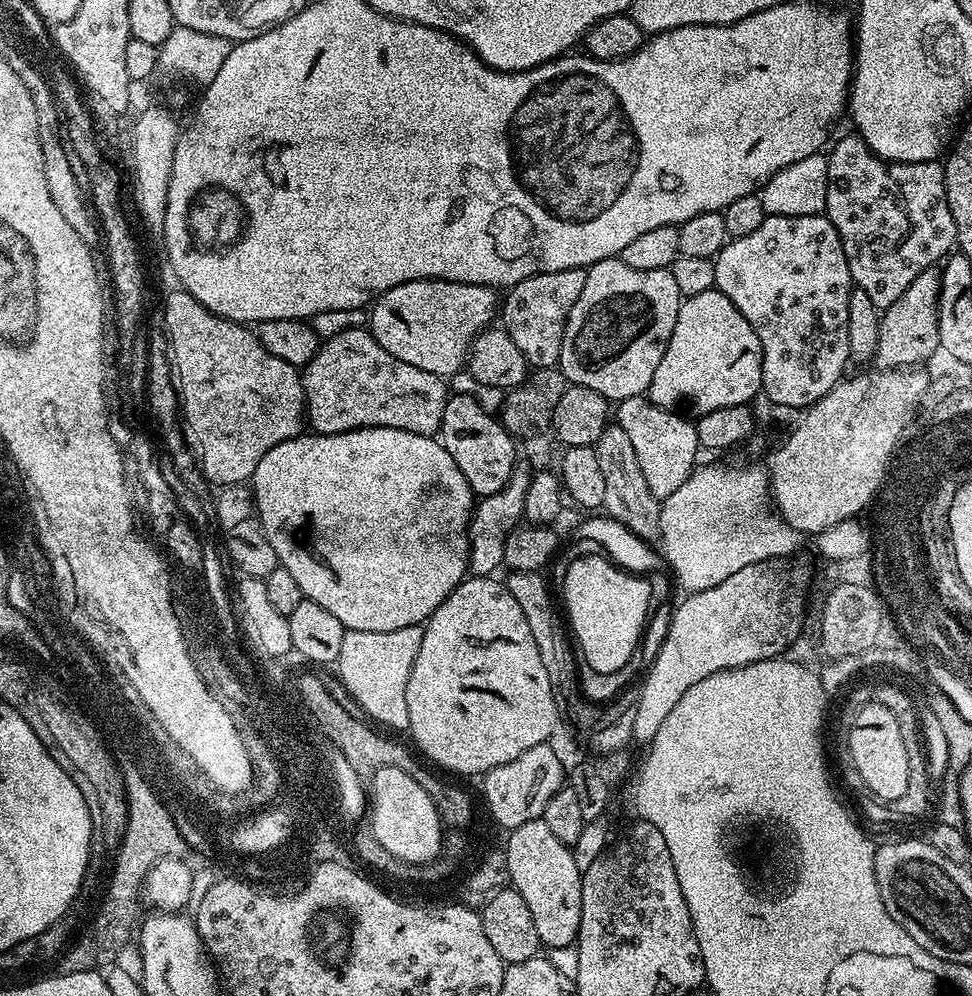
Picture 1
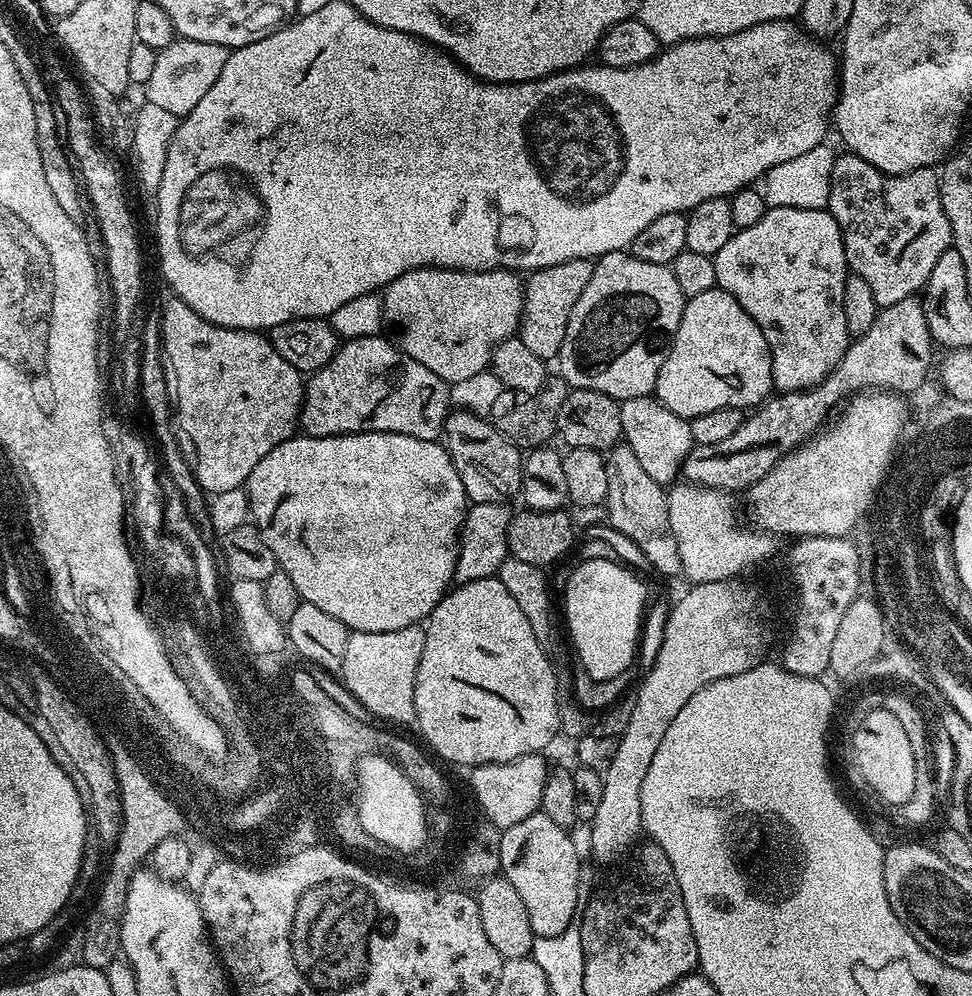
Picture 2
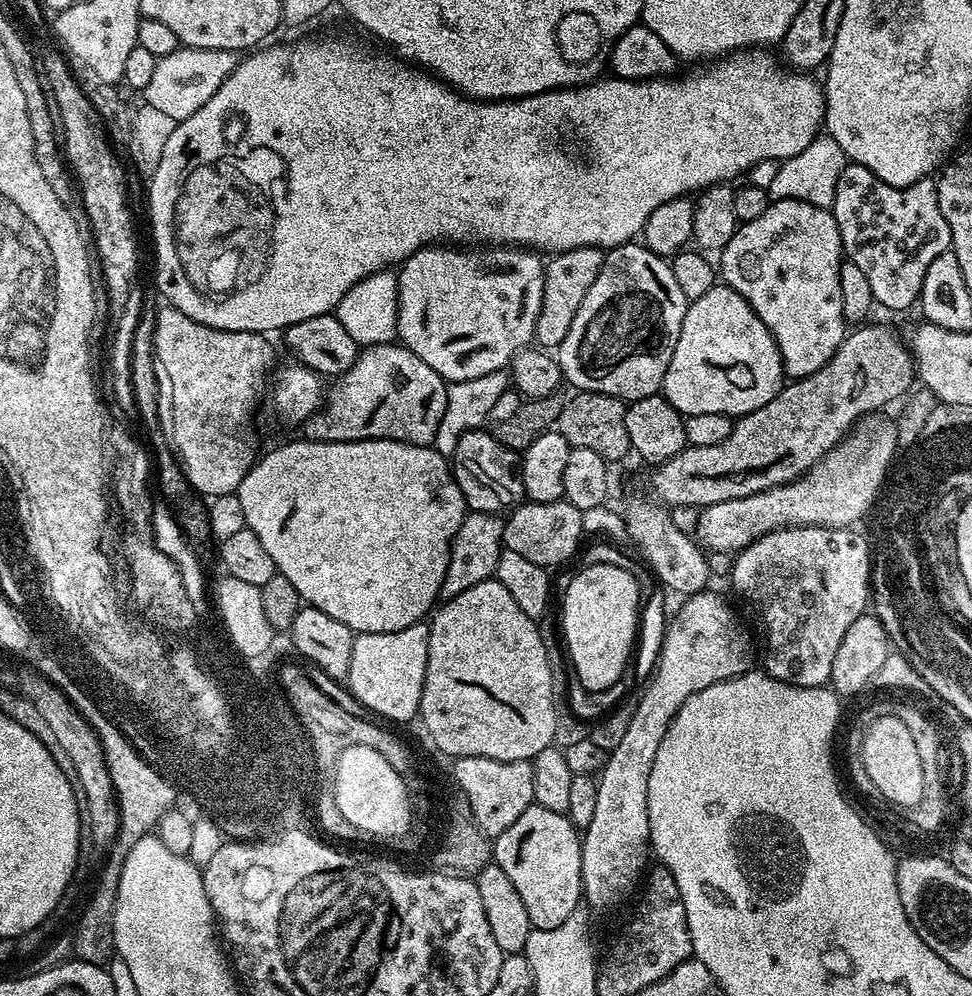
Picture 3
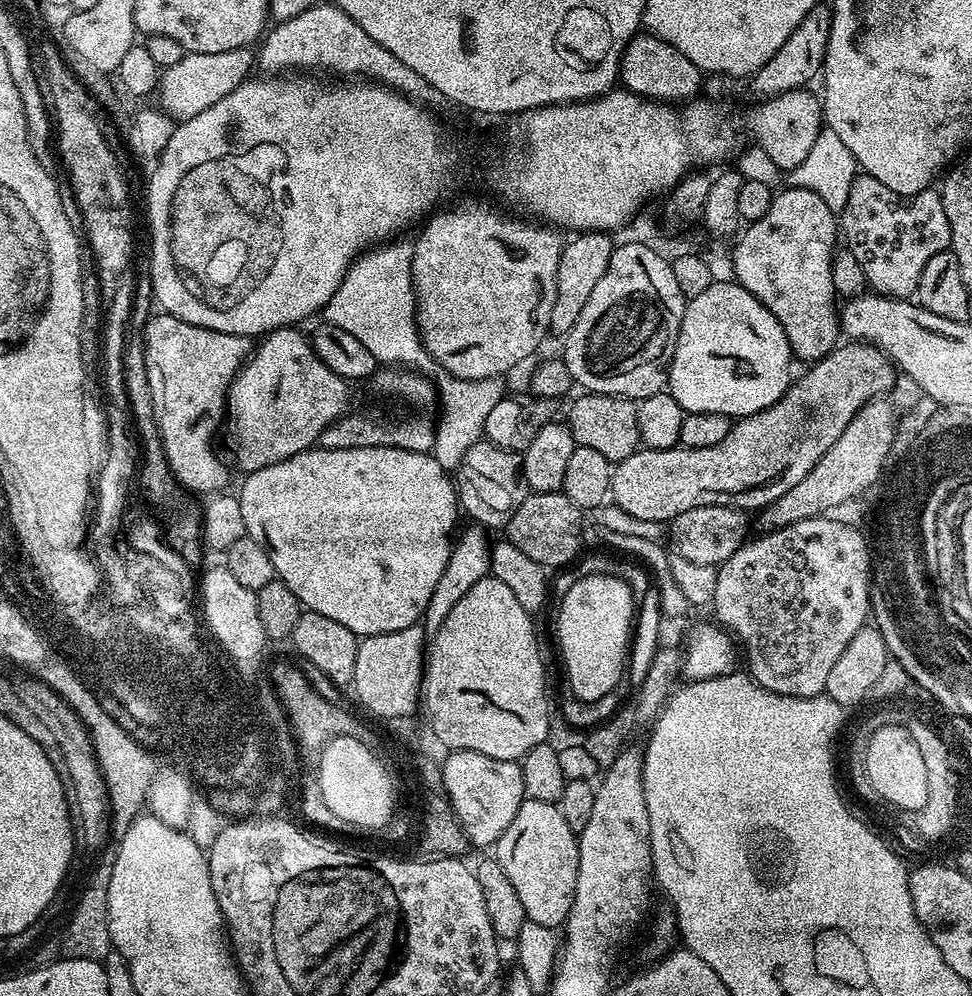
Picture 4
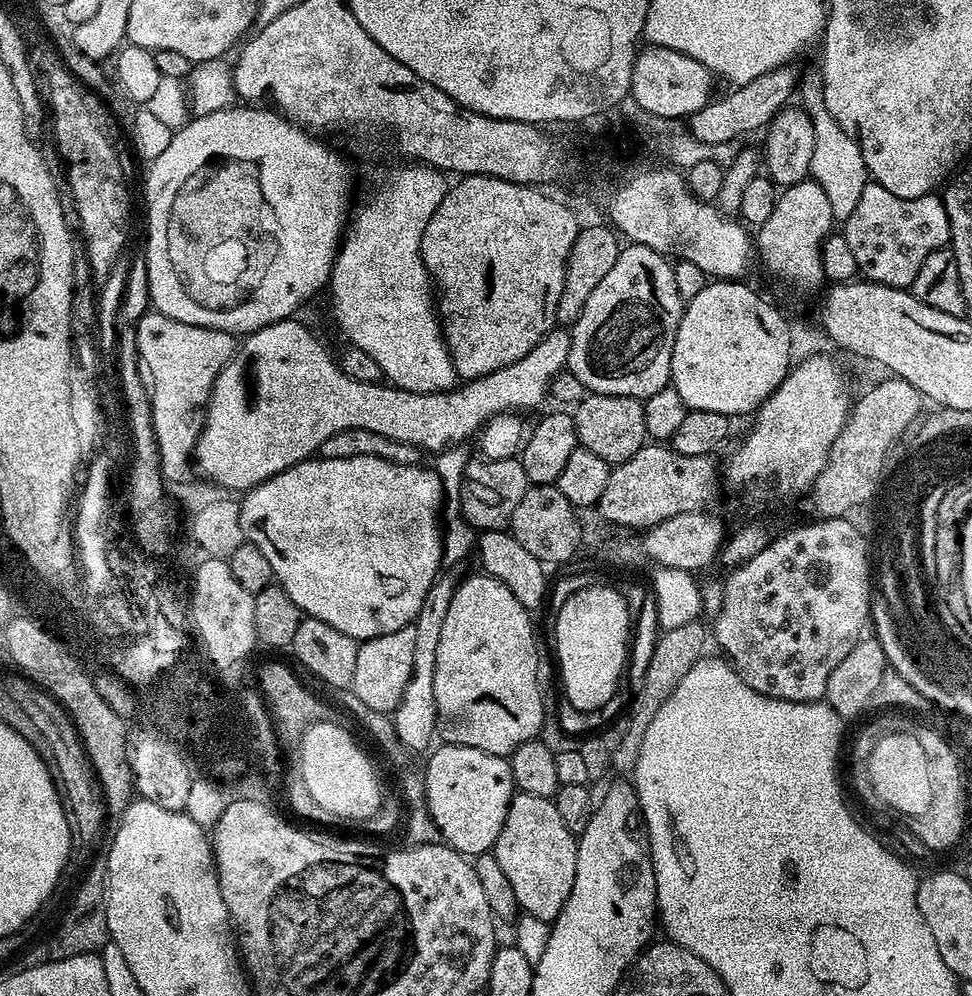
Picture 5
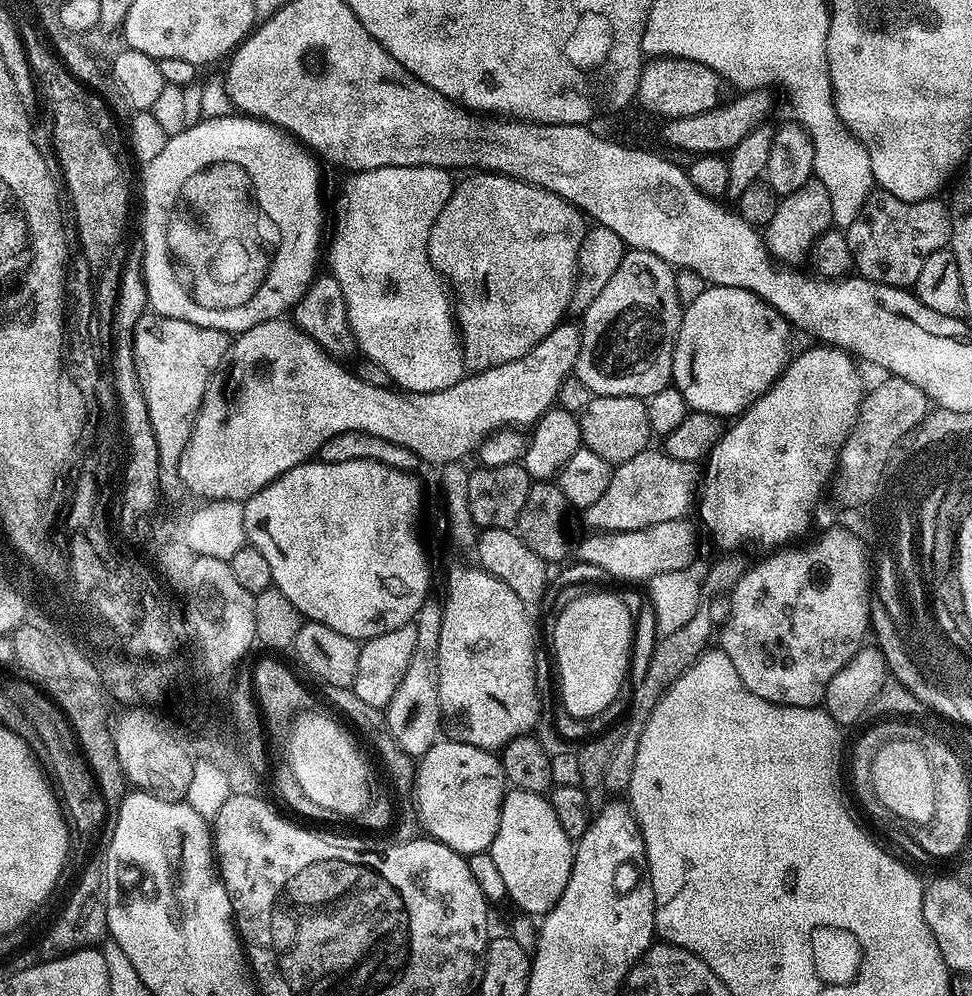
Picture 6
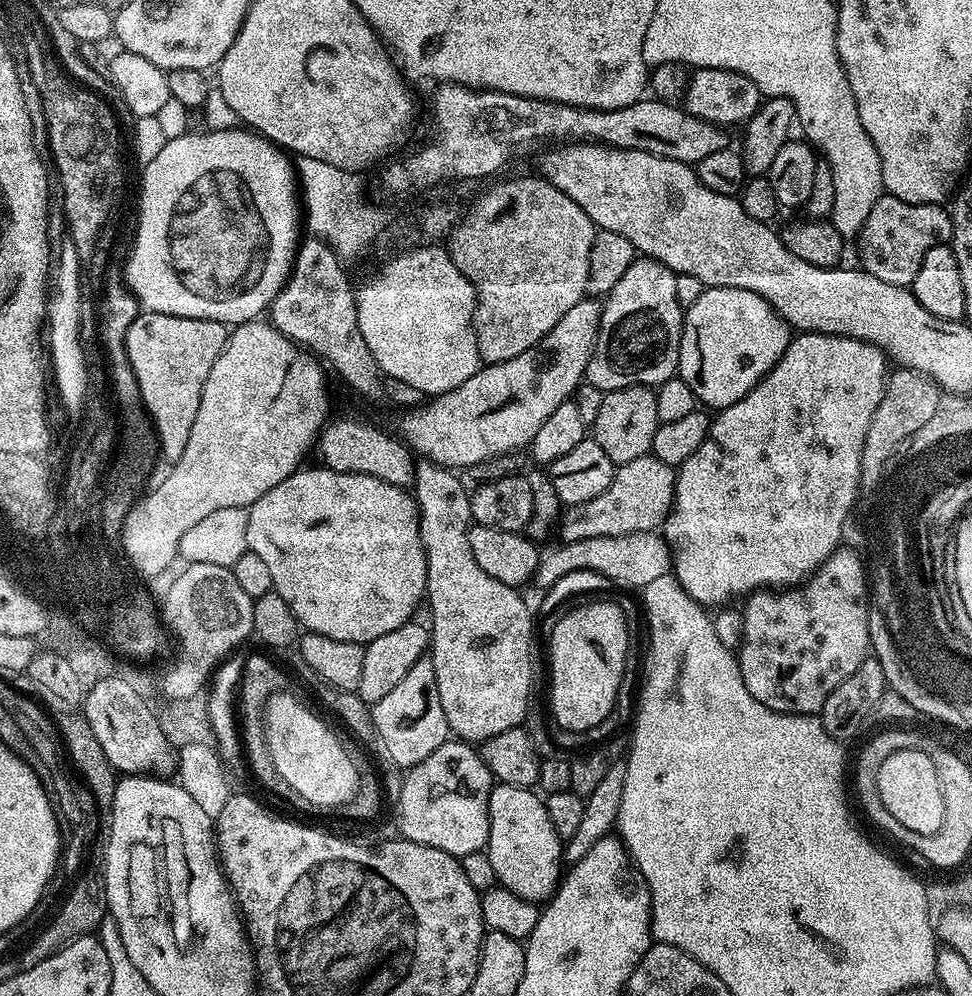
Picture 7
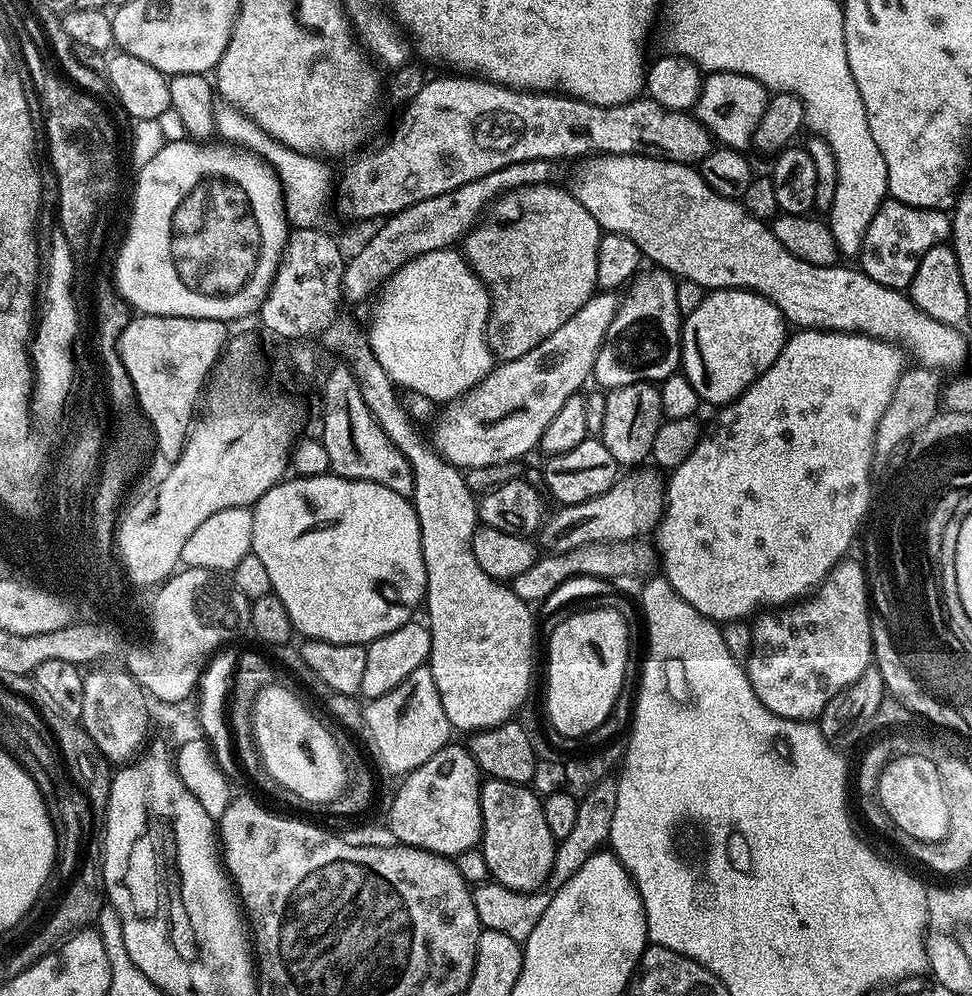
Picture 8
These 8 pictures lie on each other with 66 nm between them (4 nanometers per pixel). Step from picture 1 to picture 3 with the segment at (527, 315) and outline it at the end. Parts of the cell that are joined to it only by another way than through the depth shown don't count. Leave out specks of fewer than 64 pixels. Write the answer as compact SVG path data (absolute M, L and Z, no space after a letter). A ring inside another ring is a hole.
M582 246L574 250L557 252L545 263L542 310L538 314L534 337L535 343L541 349L559 349L562 338L566 338L570 331L570 322L574 322L574 314L578 314L578 306L582 306L582 298L586 298L586 290L590 290L594 278L598 278L598 270L602 270L604 254L603 248Z

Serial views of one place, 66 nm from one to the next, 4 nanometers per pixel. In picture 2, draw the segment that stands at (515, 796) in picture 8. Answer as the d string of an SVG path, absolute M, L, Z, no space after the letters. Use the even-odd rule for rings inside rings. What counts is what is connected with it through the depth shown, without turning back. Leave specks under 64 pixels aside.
M538 811L530 818L522 818L514 826L503 829L501 834L500 872L508 879L510 886L518 890L522 903L526 905L526 915L530 918L533 937L551 938L562 934L577 919L575 910L578 895L579 868L581 862L575 854L574 842L569 829L550 822L543 812Z

